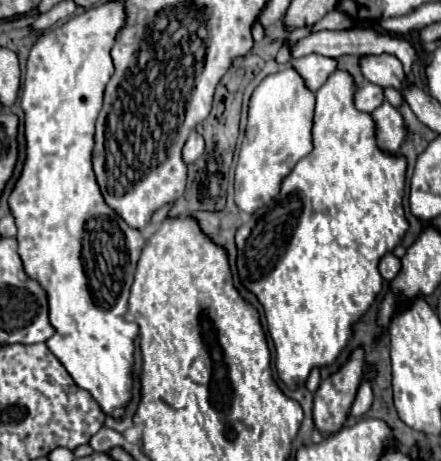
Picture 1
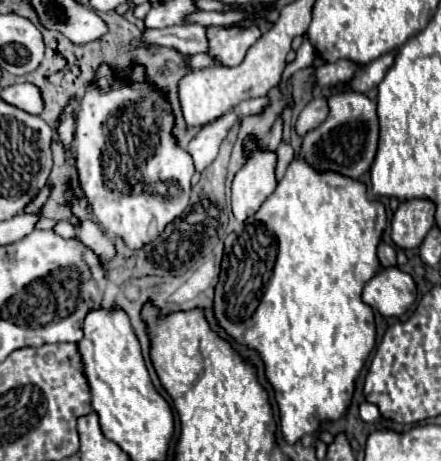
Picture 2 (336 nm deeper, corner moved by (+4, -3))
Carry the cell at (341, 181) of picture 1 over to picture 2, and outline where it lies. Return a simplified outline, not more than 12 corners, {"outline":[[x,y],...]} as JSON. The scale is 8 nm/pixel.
{"outline":[[293,159],[225,239],[215,315],[289,443],[375,347],[385,207]]}

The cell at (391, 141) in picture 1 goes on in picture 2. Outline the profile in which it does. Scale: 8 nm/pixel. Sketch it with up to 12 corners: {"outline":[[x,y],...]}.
{"outline":[[329,97],[329,119],[303,141],[319,171],[361,177],[379,141],[377,103]]}

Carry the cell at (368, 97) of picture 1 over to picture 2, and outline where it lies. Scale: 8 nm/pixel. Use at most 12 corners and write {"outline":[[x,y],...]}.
{"outline":[[315,97],[297,119],[297,133],[307,135],[329,117],[327,97]]}

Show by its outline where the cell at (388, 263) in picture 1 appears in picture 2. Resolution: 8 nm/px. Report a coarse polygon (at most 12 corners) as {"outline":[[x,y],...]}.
{"outline":[[387,243],[377,249],[381,267],[395,267],[395,249]]}

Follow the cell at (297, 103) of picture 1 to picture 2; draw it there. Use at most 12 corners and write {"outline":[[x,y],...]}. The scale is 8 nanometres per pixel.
{"outline":[[243,141],[231,185],[233,215],[245,221],[275,191],[277,153]]}

